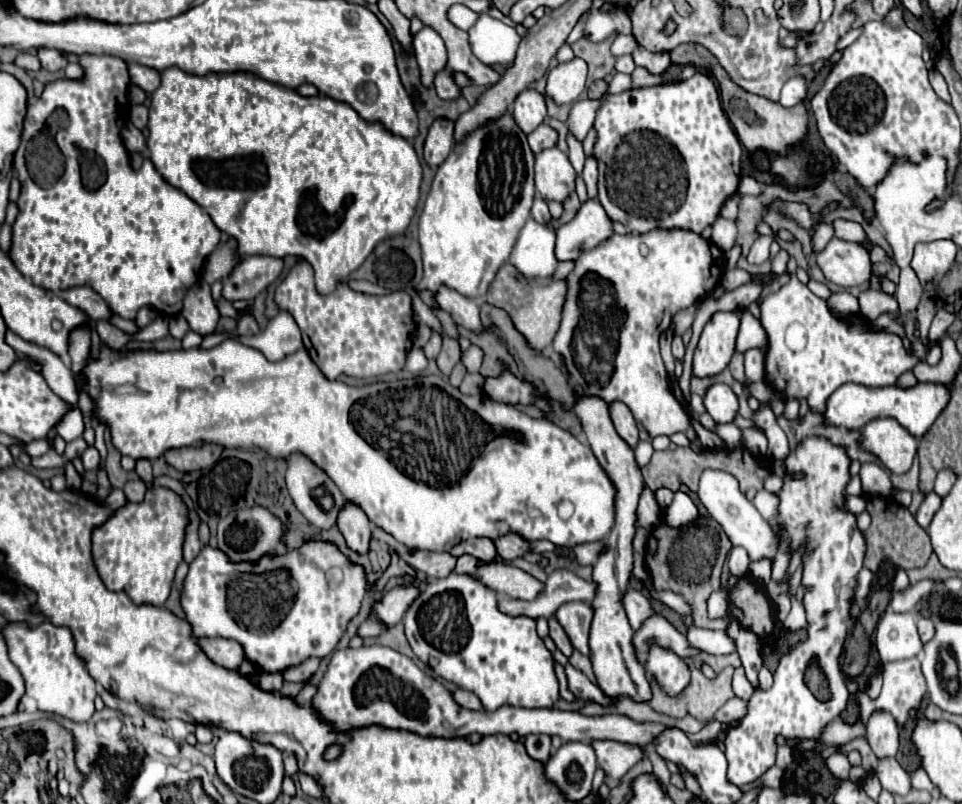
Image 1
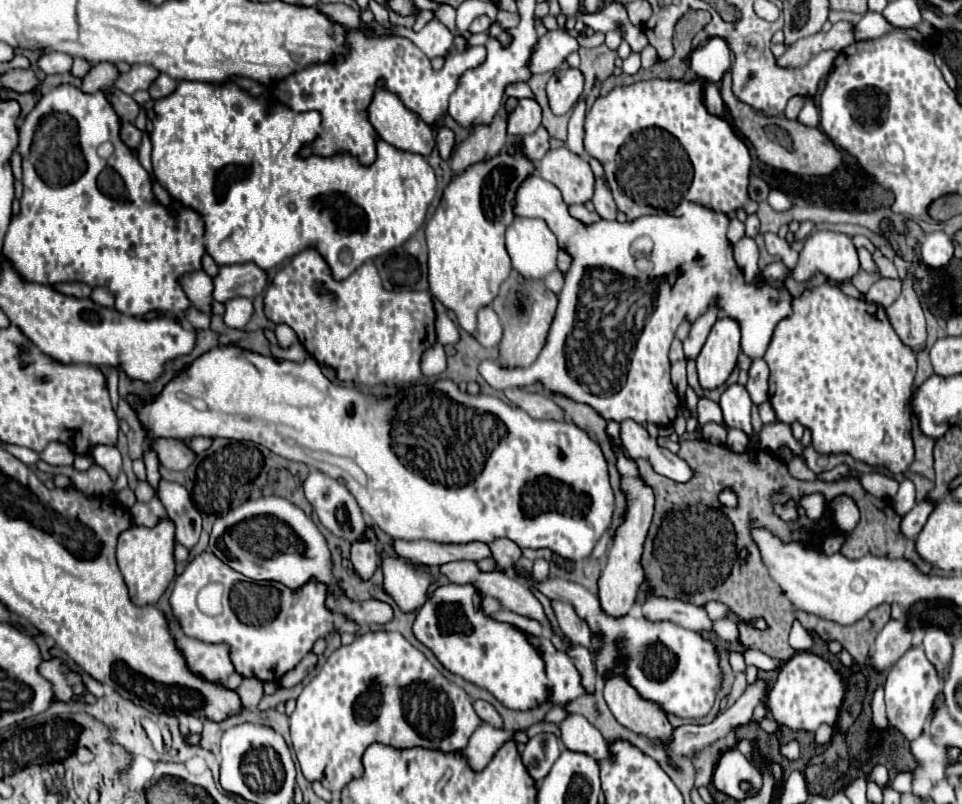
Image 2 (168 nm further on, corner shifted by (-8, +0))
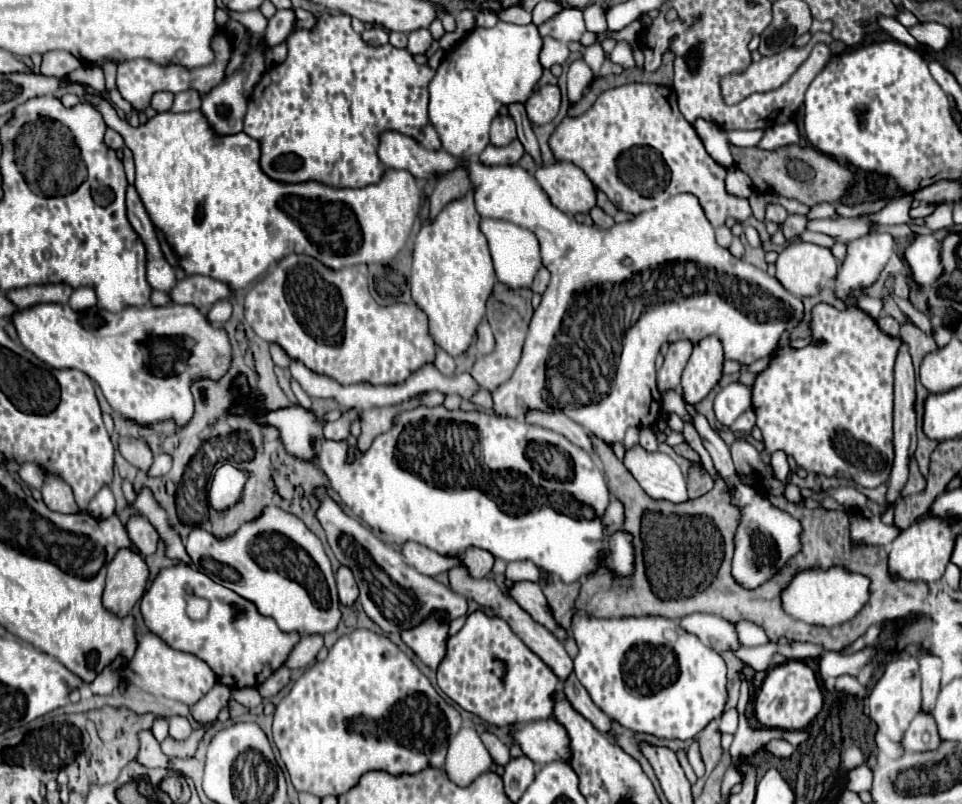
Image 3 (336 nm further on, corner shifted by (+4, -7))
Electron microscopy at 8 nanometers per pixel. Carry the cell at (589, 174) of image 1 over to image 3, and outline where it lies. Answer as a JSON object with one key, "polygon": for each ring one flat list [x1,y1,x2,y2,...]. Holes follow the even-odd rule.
{"polygon":[[592,207,592,209,590,209,590,217,592,217,592,221,594,221,598,227,602,227,602,229,608,229,608,227,614,225,614,219,612,219,610,215,606,215,600,207]]}

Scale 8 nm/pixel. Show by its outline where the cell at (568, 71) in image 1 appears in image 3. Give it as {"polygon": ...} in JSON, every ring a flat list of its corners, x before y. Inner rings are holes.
{"polygon":[[544,85,538,91,530,95,530,99,524,103,528,117,534,125,546,125,550,123,560,109,560,87,558,85]]}

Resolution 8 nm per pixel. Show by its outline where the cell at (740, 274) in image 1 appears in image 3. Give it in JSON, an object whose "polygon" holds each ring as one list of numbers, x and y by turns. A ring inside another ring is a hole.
{"polygon":[[792,243,788,245,776,259,776,279,784,285,786,291,790,291,796,297,810,297,820,293,832,279,838,275,838,261,834,259,832,251,828,247,820,247,814,243]]}

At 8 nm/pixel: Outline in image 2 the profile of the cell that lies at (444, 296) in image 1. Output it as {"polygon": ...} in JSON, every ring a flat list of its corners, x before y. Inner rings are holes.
{"polygon":[[486,306,478,312,478,336,476,340,486,346,486,348,492,348,500,342,502,338,502,326,500,326,500,320,496,316,496,312]]}

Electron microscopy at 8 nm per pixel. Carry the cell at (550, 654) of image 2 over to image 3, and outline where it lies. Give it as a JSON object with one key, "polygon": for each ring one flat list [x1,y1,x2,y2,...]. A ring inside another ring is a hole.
{"polygon":[[482,611,468,615,462,631,448,639,446,661,438,667,440,689,462,709,480,715,482,721,496,727,550,719,554,715,554,693,558,683,560,679,554,671,522,643,506,621,488,617],[492,659,502,659,506,663,504,679,498,679,490,669]]}

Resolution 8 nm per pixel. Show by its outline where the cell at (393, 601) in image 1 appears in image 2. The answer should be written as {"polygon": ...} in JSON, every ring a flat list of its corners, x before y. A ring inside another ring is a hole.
{"polygon":[[268,496,258,500,248,500,228,514,220,516,210,532,208,552,226,562,232,570,244,574,250,580,274,580,282,582,290,590,300,590,306,582,316,580,326,584,326,608,334,614,342,614,344,618,356,624,386,624,392,620,392,608,380,600,352,602,344,590,338,586,332,574,332,554,326,544,324,534,312,522,310,516,304,514,298,506,280,496]]}

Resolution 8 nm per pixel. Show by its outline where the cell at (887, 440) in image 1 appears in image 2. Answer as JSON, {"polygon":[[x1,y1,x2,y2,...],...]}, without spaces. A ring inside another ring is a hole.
{"polygon":[[818,286,792,302,792,314,784,318,764,354,770,368,770,404,776,420,784,424,800,422,812,432,812,446,818,454,850,454,854,460,884,466,892,474,906,472,914,460,910,438,910,396,916,354,902,344,888,322,882,306,846,296,836,286]]}

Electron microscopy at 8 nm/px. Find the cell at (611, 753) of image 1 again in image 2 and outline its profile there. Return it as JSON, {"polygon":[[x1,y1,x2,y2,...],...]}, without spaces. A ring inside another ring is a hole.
{"polygon":[[568,714,560,724,560,736,558,740,562,742,564,748,572,752,582,752,590,754,596,760,608,758,608,744,602,738,602,734,580,714]]}

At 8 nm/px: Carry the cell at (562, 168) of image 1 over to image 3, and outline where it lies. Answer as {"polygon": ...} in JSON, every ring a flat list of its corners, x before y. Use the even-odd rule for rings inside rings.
{"polygon":[[552,161,548,165,540,165,534,177,550,197,552,205,566,215,588,213,596,205,594,185,574,163]]}

